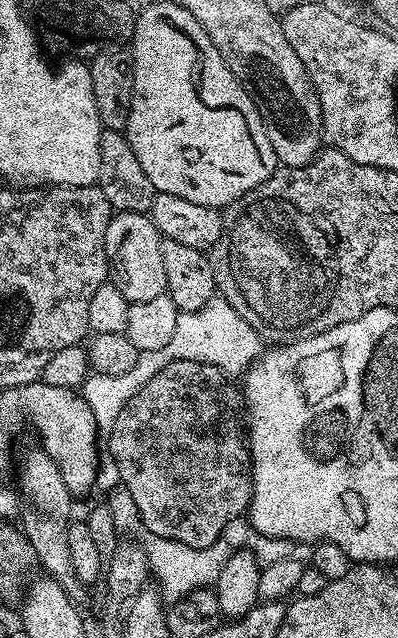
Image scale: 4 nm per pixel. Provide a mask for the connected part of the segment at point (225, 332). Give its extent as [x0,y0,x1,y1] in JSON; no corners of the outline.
[80,296,263,432]

